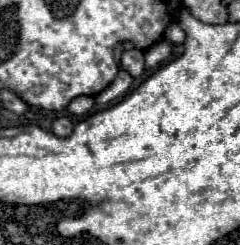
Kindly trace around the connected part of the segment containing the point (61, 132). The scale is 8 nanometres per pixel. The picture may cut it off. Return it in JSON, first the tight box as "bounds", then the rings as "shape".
{"bounds":[52,117,74,137],"shape":[[[58,117],[58,119],[52,123],[52,131],[54,131],[54,135],[58,135],[58,137],[68,137],[68,135],[72,133],[72,129],[74,129],[74,123],[72,123],[68,117]]]}

